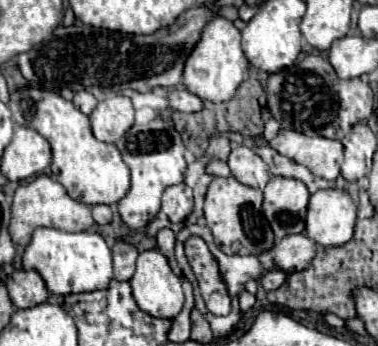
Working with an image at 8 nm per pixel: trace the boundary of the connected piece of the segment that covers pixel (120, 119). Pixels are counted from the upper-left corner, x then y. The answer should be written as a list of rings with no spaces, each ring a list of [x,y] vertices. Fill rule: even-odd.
[[[115,95],[101,101],[89,115],[93,135],[105,143],[117,143],[133,125],[133,105],[125,95]]]

